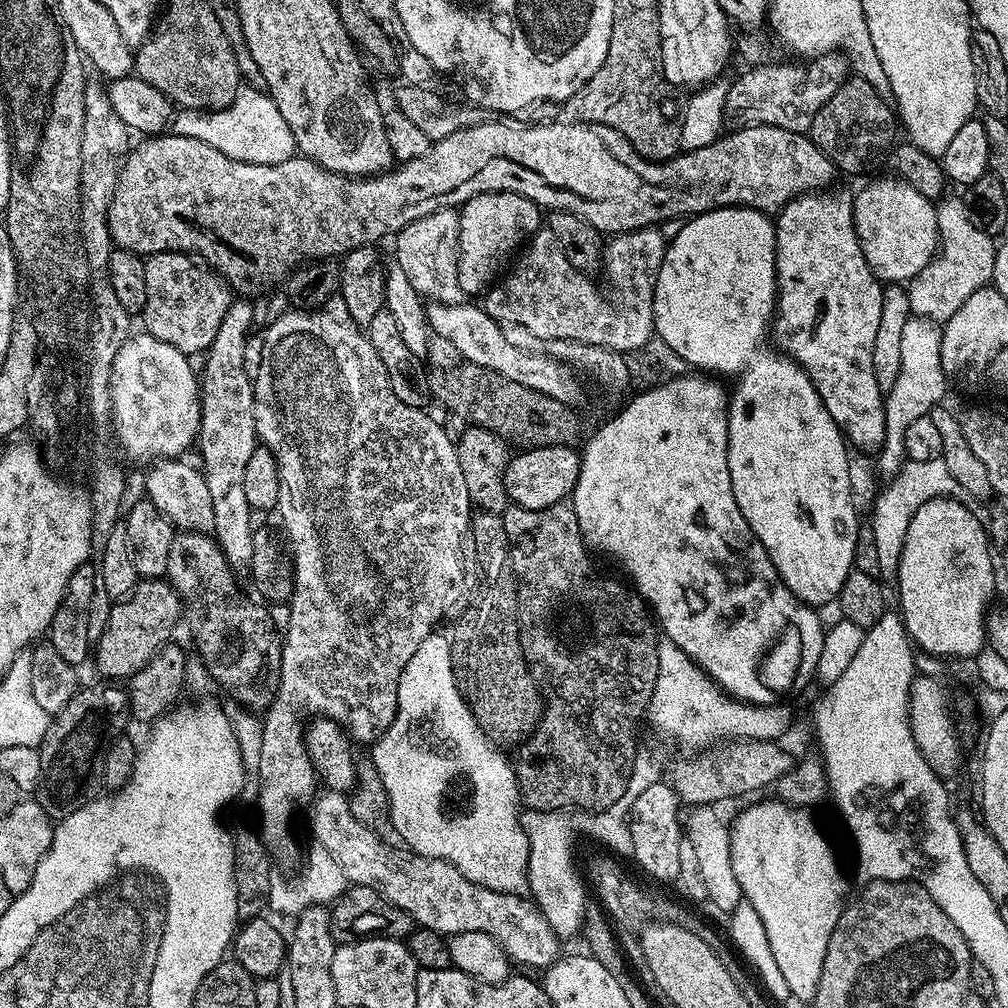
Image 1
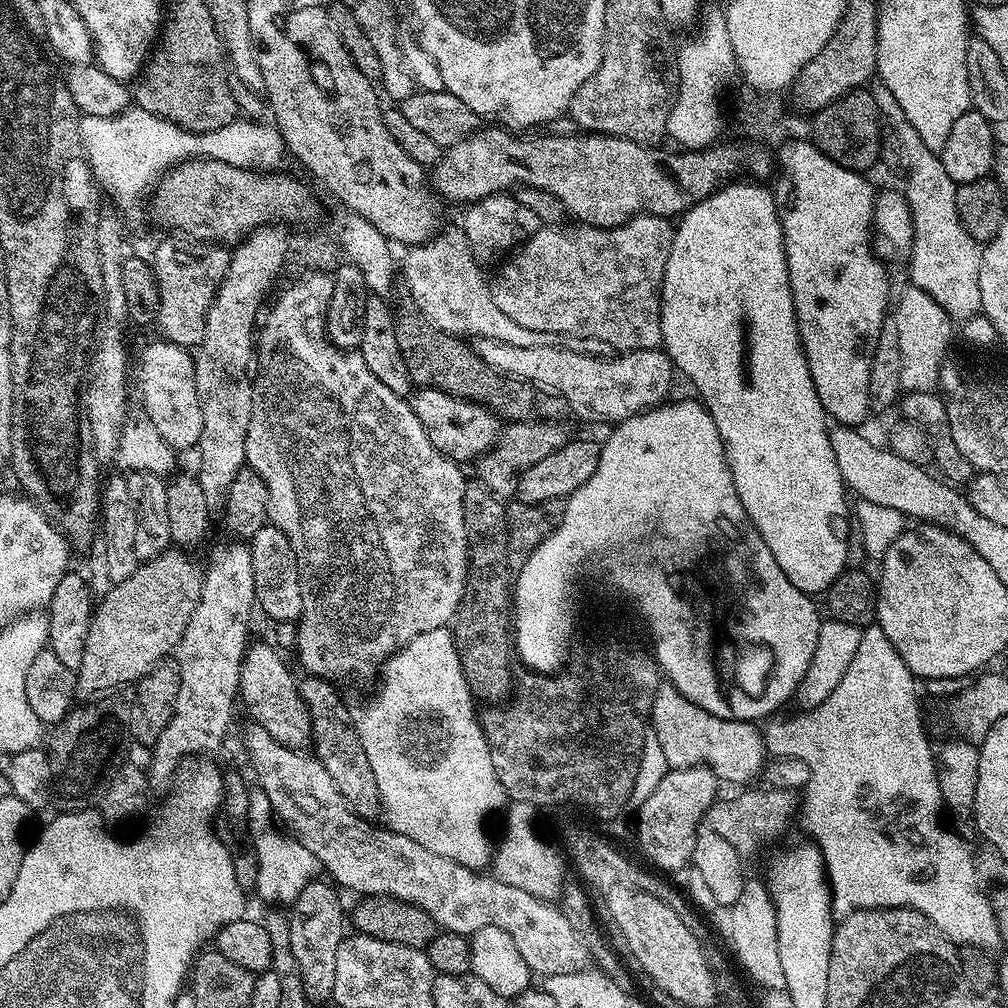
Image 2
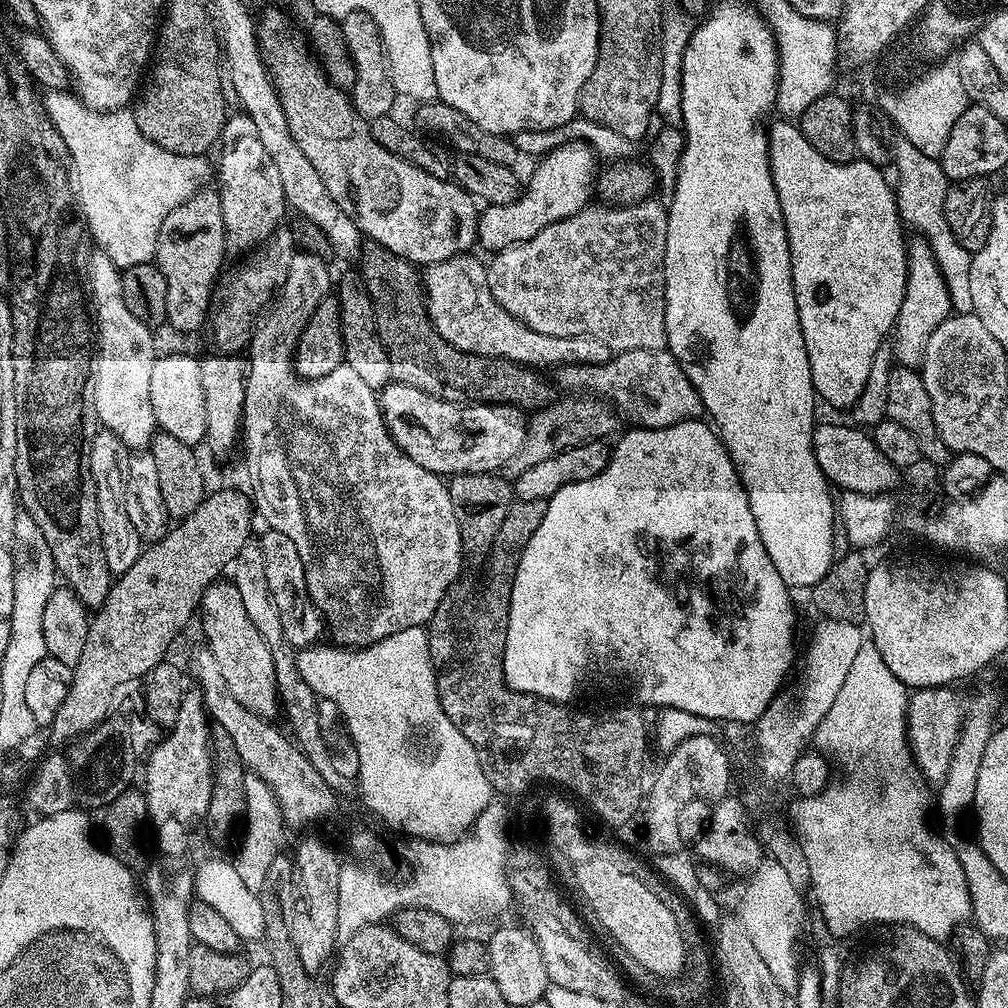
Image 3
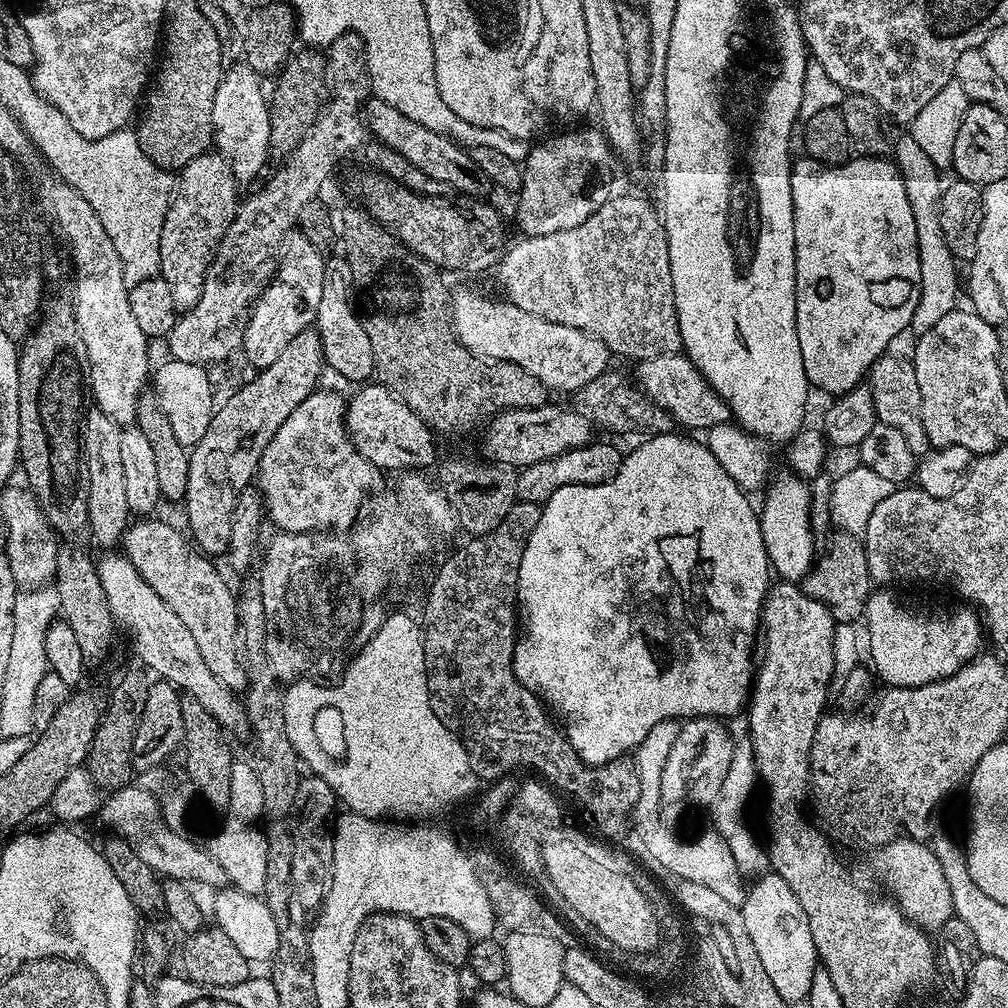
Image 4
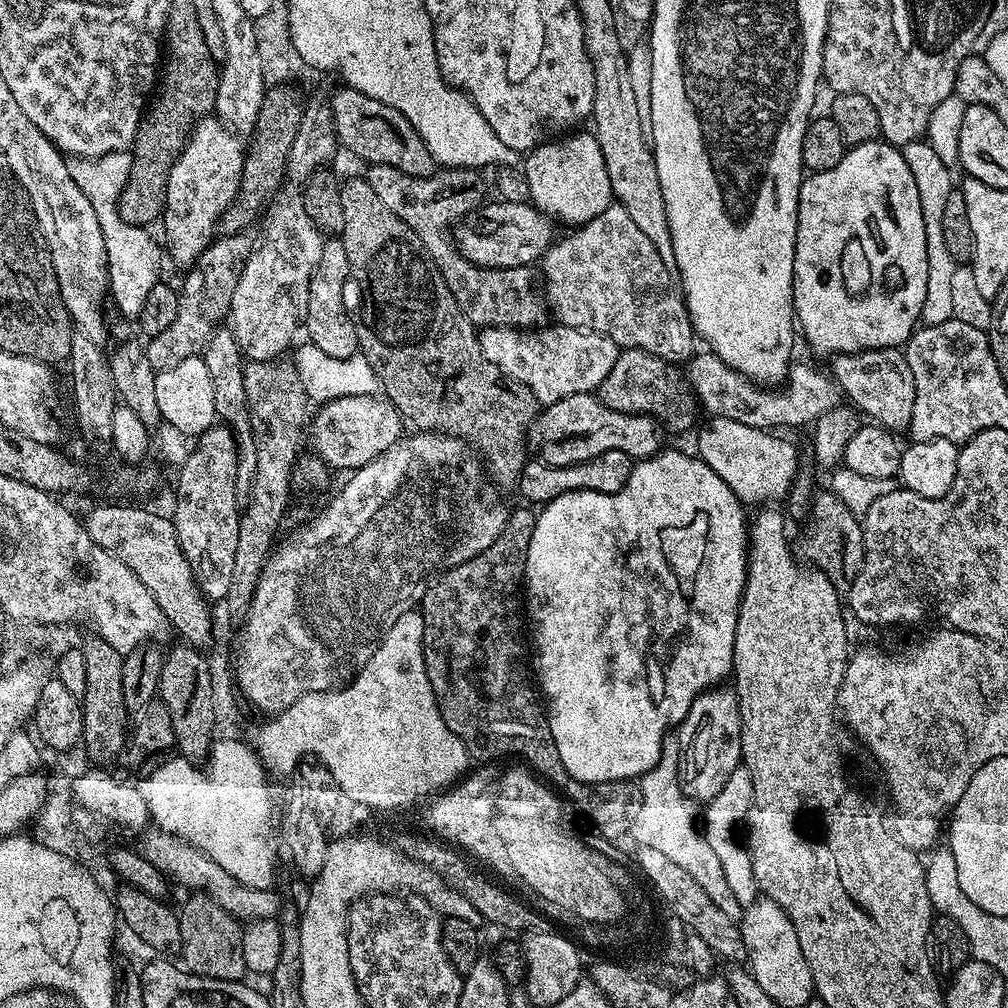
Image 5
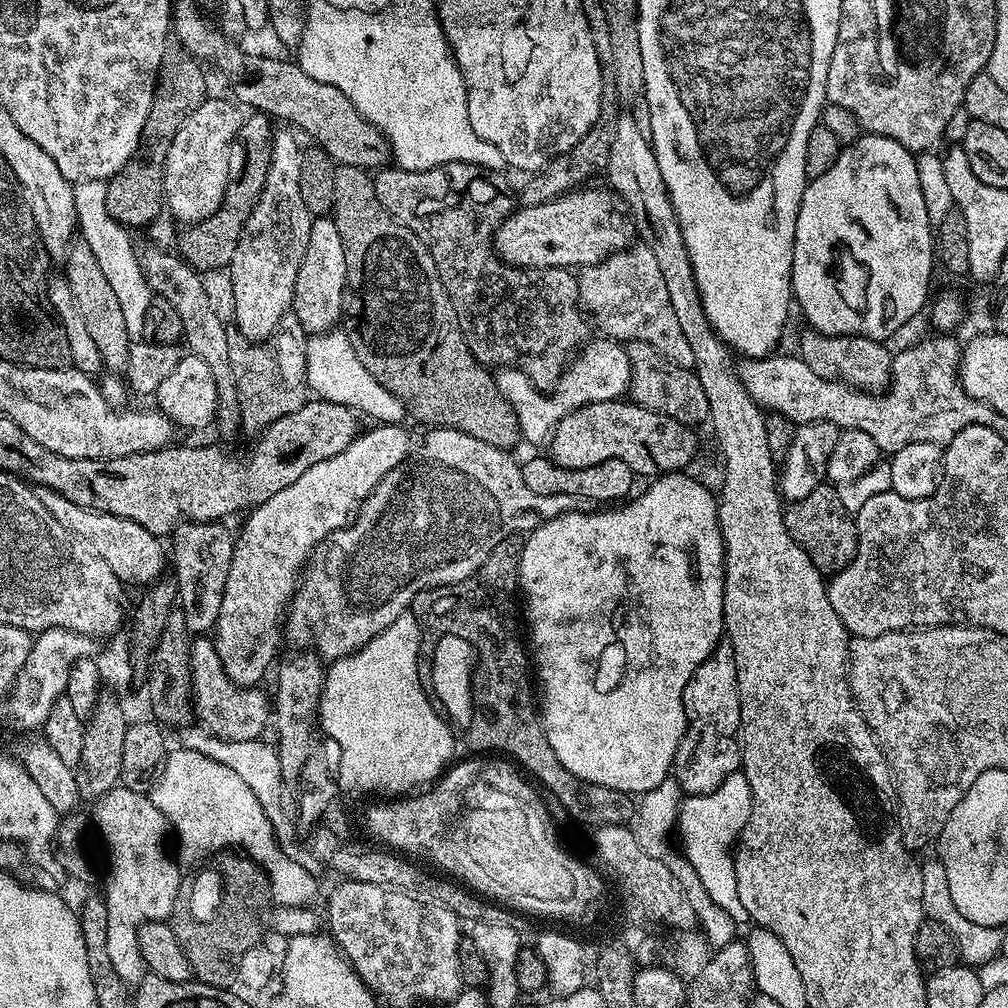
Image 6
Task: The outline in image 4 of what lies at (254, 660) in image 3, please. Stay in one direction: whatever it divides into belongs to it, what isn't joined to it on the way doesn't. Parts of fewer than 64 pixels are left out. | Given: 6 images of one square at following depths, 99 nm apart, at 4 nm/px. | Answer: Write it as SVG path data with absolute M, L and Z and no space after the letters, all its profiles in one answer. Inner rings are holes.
M144 518L128 525L122 541L123 555L142 574L142 578L160 595L162 602L182 618L190 629L206 666L227 688L240 690L247 685L247 674L241 661L241 632L237 593L232 592L224 576L209 557L194 550L185 533L164 520ZM140 523L140 524L136 524ZM184 536L185 540L184 541ZM188 544L189 545L188 545Z

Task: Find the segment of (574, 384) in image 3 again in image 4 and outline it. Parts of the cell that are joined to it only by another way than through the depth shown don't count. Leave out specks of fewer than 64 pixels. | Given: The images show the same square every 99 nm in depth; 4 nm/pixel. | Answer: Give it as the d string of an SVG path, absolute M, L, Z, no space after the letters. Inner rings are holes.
M683 354L675 356L663 356L662 358L650 358L641 360L635 365L634 379L649 398L658 406L665 408L681 429L701 428L707 430L719 424L727 424L730 413L726 402L706 382L704 375L698 371L688 357Z

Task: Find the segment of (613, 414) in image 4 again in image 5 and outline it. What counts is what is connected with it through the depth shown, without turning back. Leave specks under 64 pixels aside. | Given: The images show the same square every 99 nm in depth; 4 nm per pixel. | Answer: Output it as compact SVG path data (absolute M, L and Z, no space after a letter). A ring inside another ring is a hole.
M625 348L617 351L614 366L610 366L610 374L606 374L599 386L600 401L610 406L610 410L651 416L672 432L692 432L698 424L698 401L695 392L692 391L692 385L681 373L679 376L676 372L679 371L673 370L665 361L646 350Z

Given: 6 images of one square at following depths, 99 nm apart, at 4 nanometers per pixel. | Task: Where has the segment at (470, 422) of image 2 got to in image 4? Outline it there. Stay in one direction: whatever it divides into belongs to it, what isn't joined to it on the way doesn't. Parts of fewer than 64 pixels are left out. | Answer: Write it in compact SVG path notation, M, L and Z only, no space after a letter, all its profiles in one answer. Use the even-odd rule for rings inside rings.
M368 382L361 388L364 389L346 404L348 435L356 445L356 451L362 453L380 470L424 470L427 464L435 465L437 437L427 422L385 384ZM555 402L544 404L541 408L512 408L508 412L499 412L487 425L488 433L484 436L484 448L493 456L495 463L519 470L526 466L534 466L534 462L542 462L554 458L558 454L566 454L566 450L580 448L593 439L594 425L575 407L559 408Z

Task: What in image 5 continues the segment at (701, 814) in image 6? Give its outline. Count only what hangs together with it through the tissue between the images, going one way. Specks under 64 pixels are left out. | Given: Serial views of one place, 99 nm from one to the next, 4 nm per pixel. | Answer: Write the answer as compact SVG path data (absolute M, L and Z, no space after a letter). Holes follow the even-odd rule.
M743 766L736 768L730 776L730 781L726 782L714 799L707 803L706 822L704 824L703 821L702 824L702 831L707 842L722 865L723 876L726 878L727 885L730 886L731 894L744 908L757 899L759 888L754 878L747 847L734 838L734 830L736 824L741 825L747 819L752 798L753 783L750 782L748 769Z

